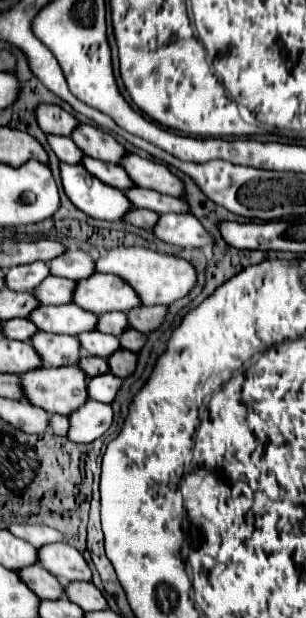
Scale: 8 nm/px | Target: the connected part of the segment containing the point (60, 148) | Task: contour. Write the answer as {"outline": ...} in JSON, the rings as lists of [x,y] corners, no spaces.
{"outline":[[[47,135],[47,141],[51,145],[51,149],[55,151],[55,155],[63,161],[63,163],[69,163],[69,165],[79,165],[85,157],[85,153],[75,145],[73,139],[69,137],[49,137]]]}

